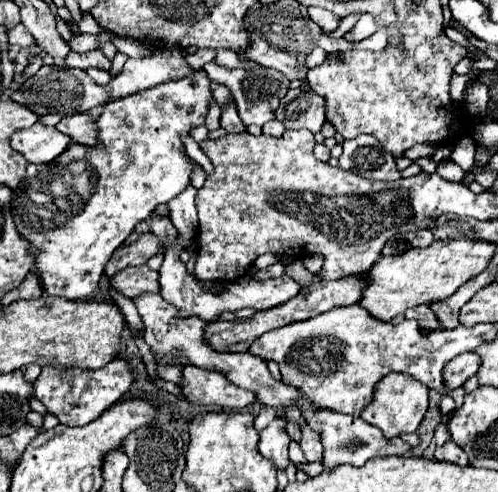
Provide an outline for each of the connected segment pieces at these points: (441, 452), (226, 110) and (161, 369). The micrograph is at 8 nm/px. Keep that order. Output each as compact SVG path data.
M447 441L445 445L437 447L437 449L435 449L435 459L437 459L437 461L455 463L455 465L459 465L459 467L467 467L467 465L469 465L465 451L459 449L457 443L453 443L453 441Z
M229 101L229 103L223 107L221 127L223 127L227 133L243 133L243 131L245 131L245 125L241 123L241 119L239 119L239 115L237 115L237 107L235 107L233 101Z
M157 363L157 377L165 379L165 381L171 381L171 383L179 383L181 381L181 367Z

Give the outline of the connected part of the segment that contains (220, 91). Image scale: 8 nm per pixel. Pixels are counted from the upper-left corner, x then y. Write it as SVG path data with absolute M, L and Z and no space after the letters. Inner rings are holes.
M211 83L211 93L213 93L213 97L215 97L215 101L219 103L219 107L223 107L223 103L227 103L227 99L231 97L231 93L227 91L227 87L223 87L223 85L219 85L219 83Z

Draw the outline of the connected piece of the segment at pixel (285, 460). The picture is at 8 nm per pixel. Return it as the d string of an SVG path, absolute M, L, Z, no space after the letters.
M273 419L259 435L259 451L263 457L271 459L275 463L275 467L279 471L283 471L289 465L289 455L287 455L287 447L289 447L289 435L285 431L287 421L281 419Z

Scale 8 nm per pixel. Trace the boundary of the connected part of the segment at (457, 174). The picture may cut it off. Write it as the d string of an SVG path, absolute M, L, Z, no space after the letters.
M451 159L441 161L441 163L437 165L437 173L439 173L443 179L447 179L447 181L463 181L463 177L465 177L465 171L463 171L455 161L451 161Z

